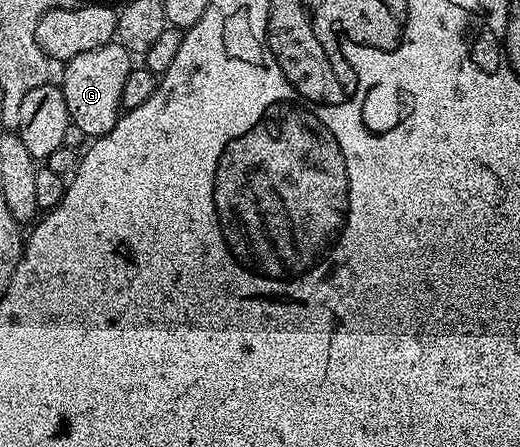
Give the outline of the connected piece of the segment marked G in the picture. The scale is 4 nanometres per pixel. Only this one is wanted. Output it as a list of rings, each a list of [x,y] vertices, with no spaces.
[[[112,42],[97,46],[97,50],[85,50],[77,58],[66,61],[61,79],[65,94],[65,106],[71,115],[71,123],[80,128],[89,138],[98,138],[109,134],[121,115],[121,90],[125,87],[125,78],[129,78],[133,67],[132,53],[122,44]]]

